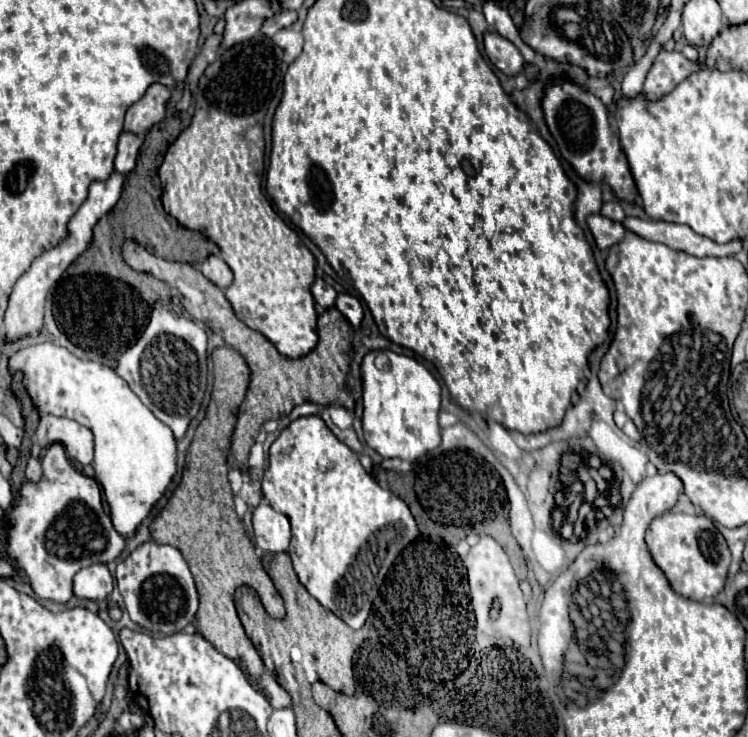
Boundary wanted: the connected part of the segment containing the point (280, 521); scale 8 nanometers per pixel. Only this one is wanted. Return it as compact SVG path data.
M265 499L253 511L253 529L255 545L269 553L287 551L289 547L289 519L283 513L277 513Z

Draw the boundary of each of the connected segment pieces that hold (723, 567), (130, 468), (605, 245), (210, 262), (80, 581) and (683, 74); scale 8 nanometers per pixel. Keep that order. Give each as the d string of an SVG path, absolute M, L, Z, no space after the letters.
M667 511L651 521L645 543L655 565L665 573L671 589L681 597L703 603L713 601L713 597L723 589L731 553L723 535L709 517Z
M37 343L19 349L9 357L9 373L23 375L25 391L39 415L67 417L91 429L95 437L95 479L103 487L115 529L123 537L131 537L177 473L173 431L141 403L111 367L83 361L61 345Z
M599 213L589 215L587 225L589 225L599 249L609 249L617 241L621 241L621 237L625 235L625 229L621 223L615 223L615 221L611 221Z
M209 255L203 263L201 263L201 273L211 281L215 283L219 289L227 289L233 281L233 273L229 269L229 265L217 257L217 255Z
M103 563L81 569L73 579L73 595L79 599L105 601L113 591L113 577Z
M661 51L647 77L645 77L645 87L643 93L647 97L663 97L665 93L673 91L675 85L679 85L683 79L687 79L691 73L697 73L703 69L703 63L699 63L697 59L687 59L683 53L677 51Z

